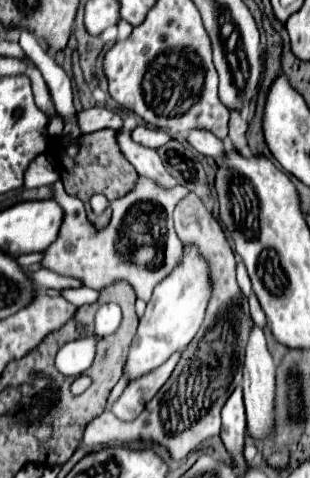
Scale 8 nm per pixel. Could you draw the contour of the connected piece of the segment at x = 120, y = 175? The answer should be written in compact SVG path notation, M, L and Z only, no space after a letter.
M100 129L100 131L94 131L94 133L82 135L82 139L78 139L78 155L74 159L70 159L70 155L66 155L64 147L56 145L54 149L50 149L50 153L52 153L54 161L56 161L58 173L62 177L66 193L72 195L72 197L78 197L86 205L88 219L98 229L102 229L102 227L106 227L106 223L110 223L112 209L108 207L102 215L94 215L90 211L90 207L88 207L90 195L92 193L102 193L110 201L114 201L114 199L120 199L122 195L130 193L134 189L134 183L138 181L138 175L136 175L134 167L130 163L126 163L126 159L122 159L122 153L120 153L114 137L116 137L114 129Z

